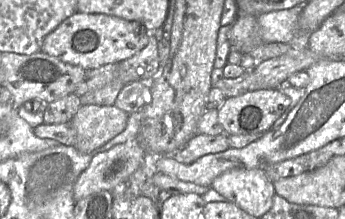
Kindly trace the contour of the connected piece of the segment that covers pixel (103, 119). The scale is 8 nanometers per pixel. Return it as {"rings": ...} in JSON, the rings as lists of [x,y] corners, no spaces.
{"rings":[[[81,105],[71,121],[76,134],[74,146],[82,153],[93,154],[124,131],[128,116],[114,105]]]}

